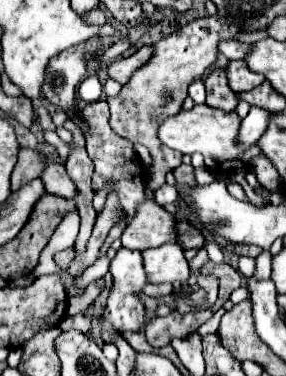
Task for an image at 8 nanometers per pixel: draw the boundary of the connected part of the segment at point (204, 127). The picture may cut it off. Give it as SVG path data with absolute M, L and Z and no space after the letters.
M195 105L191 111L179 111L173 117L167 117L161 125L159 125L159 141L175 151L181 151L185 155L193 155L193 153L201 153L205 157L205 165L207 169L211 169L213 173L221 171L221 165L227 161L239 161L243 159L243 163L249 163L251 157L259 155L259 147L251 147L249 151L241 153L237 149L237 131L239 131L239 123L241 119L237 117L237 113L225 113L221 109L213 109L209 105Z

